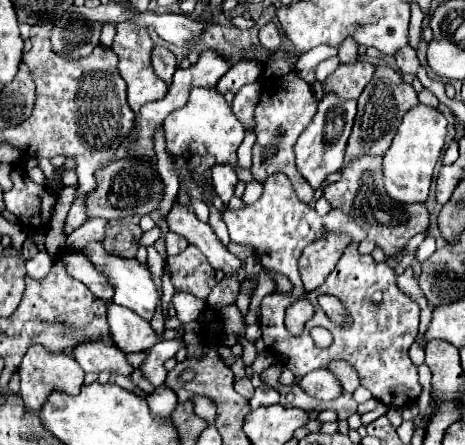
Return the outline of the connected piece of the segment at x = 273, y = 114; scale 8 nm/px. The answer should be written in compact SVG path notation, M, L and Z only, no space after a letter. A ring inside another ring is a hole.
M296 72L282 76L274 86L277 91L270 92L270 94L274 94L278 98L260 98L260 102L256 106L256 144L252 148L252 168L250 170L258 182L264 182L270 174L276 174L276 172L286 174L298 194L298 200L304 204L310 204L314 198L314 192L312 192L312 188L308 188L308 184L304 184L304 180L300 180L300 174L296 172L292 148L294 148L300 132L304 132L304 128L314 118L318 102L312 94L310 84L304 82L300 76L296 76Z

